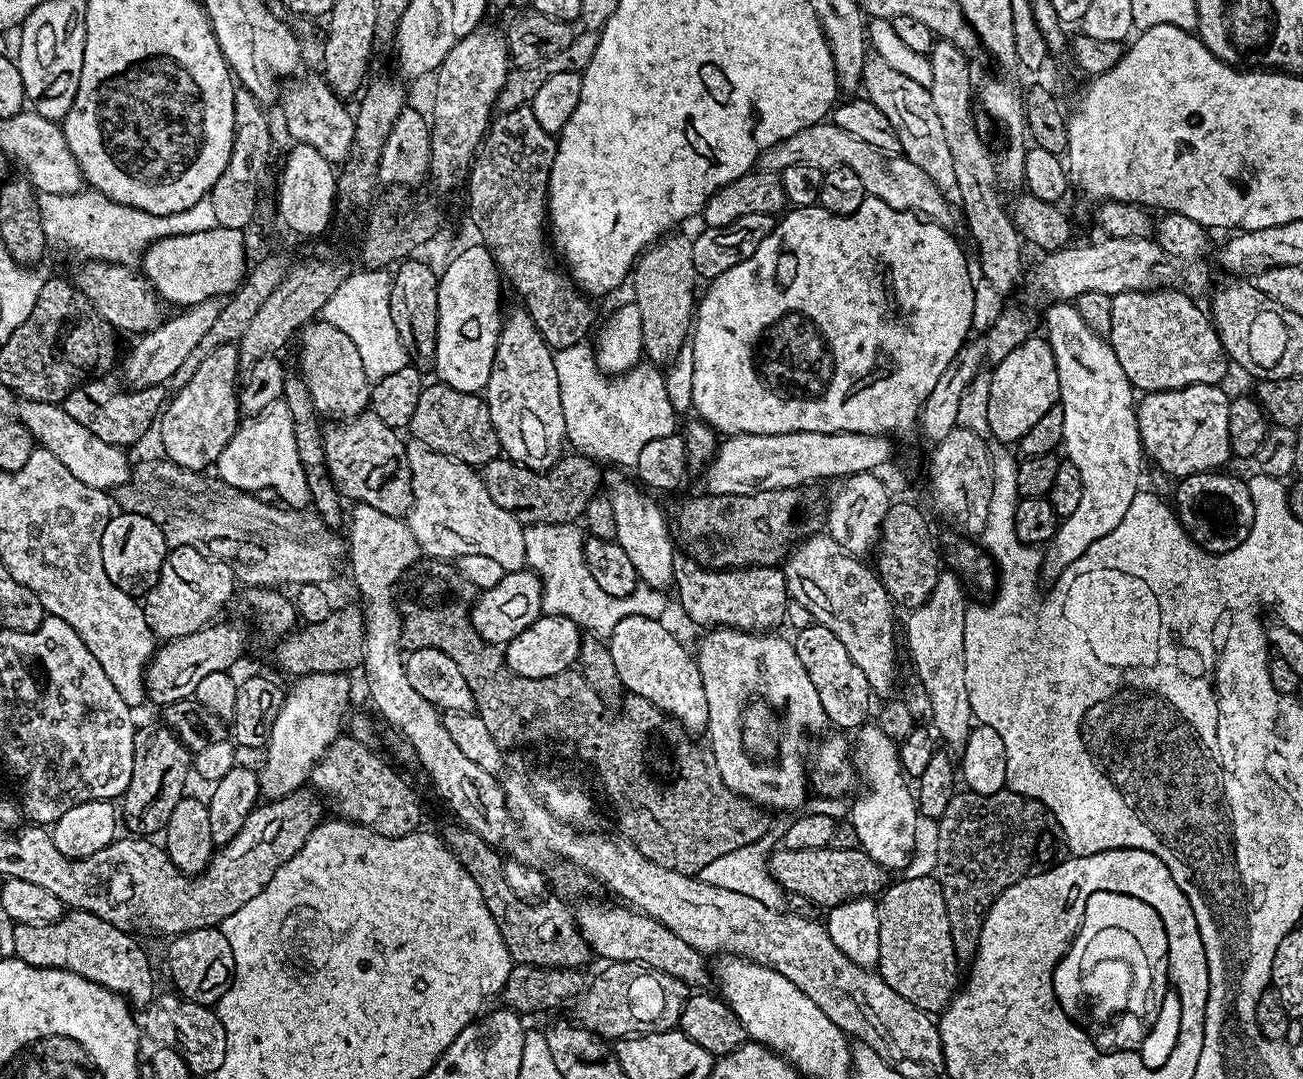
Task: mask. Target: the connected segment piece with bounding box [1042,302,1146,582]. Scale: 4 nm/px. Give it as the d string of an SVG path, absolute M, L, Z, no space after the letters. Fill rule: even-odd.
M1068 302L1049 303L1048 313L1044 316L1046 339L1052 347L1054 362L1057 364L1058 382L1060 383L1059 407L1064 409L1062 422L1063 455L1082 474L1082 499L1074 509L1074 514L1063 517L1059 521L1056 532L1048 541L1042 552L1042 576L1045 581L1054 582L1066 568L1086 552L1098 538L1110 534L1126 510L1130 510L1130 502L1134 502L1137 492L1141 491L1140 467L1146 464L1146 453L1140 442L1140 431L1136 421L1134 407L1134 389L1122 370L1122 362L1114 354L1111 343L1100 336L1082 318L1080 311Z

